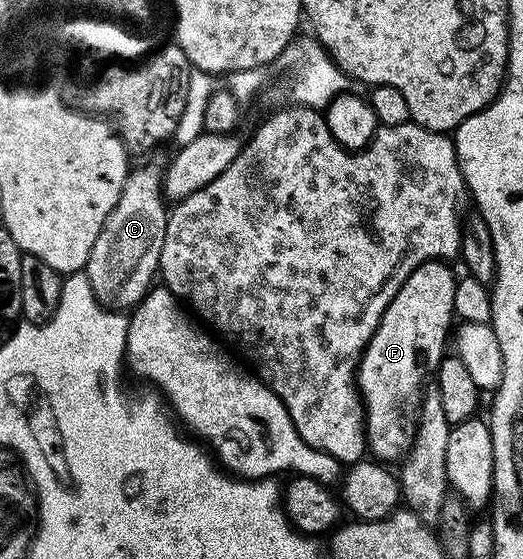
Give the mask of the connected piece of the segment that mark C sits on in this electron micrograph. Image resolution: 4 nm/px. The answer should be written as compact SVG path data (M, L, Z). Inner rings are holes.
M135 167L126 178L126 185L104 226L100 230L100 238L96 238L96 246L92 246L92 254L88 254L88 262L85 266L85 274L96 298L106 308L115 310L130 310L135 304L139 304L145 298L152 281L158 272L160 262L160 250L164 246L164 234L166 233L166 217L168 204L164 199L162 190L163 173L154 168Z

